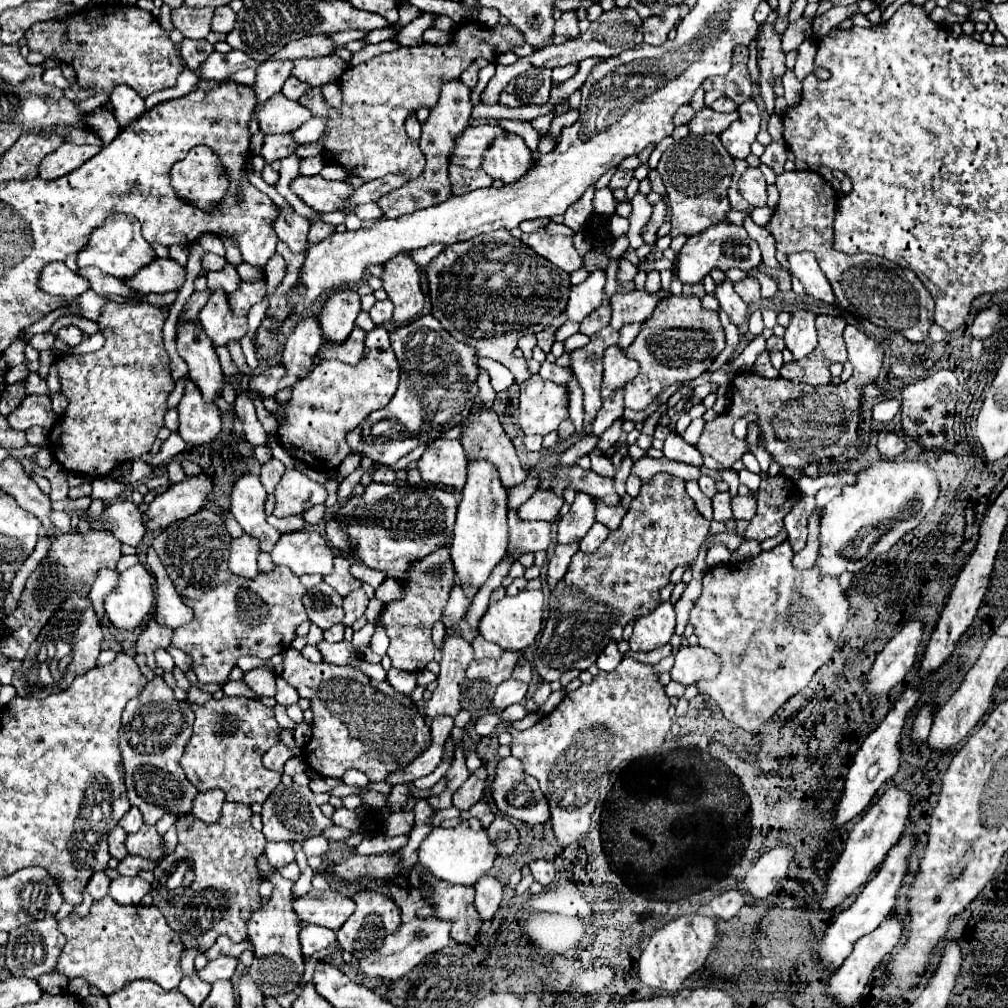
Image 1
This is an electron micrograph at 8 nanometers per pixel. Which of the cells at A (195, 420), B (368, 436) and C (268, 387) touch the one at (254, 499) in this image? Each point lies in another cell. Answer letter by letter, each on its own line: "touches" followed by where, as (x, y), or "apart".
A: apart
B: apart
C: apart

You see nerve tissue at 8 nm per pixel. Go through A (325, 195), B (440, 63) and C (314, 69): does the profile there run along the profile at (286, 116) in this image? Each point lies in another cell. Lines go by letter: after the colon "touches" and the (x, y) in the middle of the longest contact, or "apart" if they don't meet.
A: apart
B: touches (306, 107)
C: apart

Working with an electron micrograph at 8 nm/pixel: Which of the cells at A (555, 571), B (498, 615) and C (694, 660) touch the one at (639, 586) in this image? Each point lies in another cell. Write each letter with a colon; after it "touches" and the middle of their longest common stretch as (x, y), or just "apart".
A: touches (565, 571)
B: touches (539, 634)
C: apart

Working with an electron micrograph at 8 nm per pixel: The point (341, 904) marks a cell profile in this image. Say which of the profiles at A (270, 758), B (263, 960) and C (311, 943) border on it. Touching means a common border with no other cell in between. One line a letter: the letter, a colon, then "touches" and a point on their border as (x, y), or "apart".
A: apart
B: touches (295, 911)
C: touches (322, 926)

